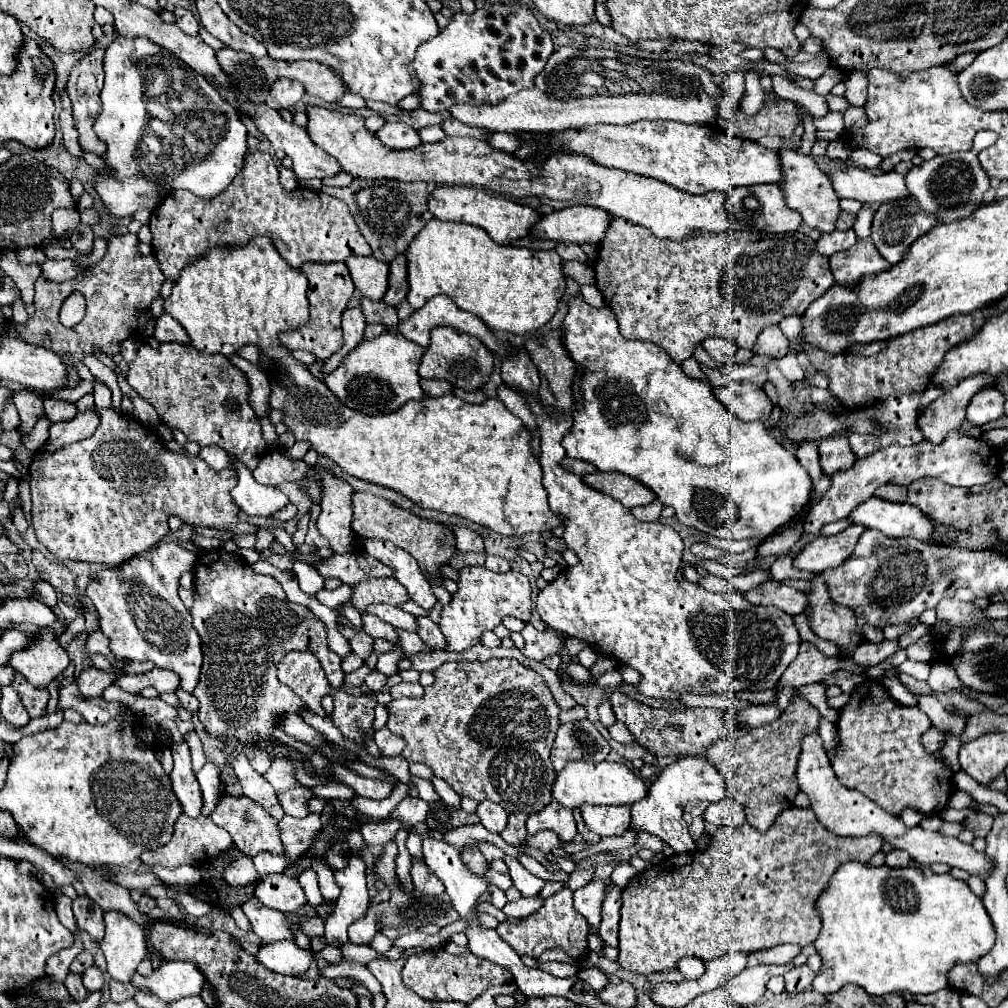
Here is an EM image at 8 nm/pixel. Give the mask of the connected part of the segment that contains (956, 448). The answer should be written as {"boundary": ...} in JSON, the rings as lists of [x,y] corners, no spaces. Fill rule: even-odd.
{"boundary":[[[954,429],[954,433],[948,433],[946,441],[938,445],[930,445],[928,441],[920,441],[916,445],[908,447],[898,447],[898,445],[888,445],[880,451],[874,451],[866,455],[864,459],[856,459],[854,467],[844,469],[834,473],[830,489],[824,493],[818,505],[814,505],[808,513],[808,519],[804,523],[804,535],[810,535],[810,541],[816,539],[816,533],[820,531],[822,525],[844,519],[852,513],[854,507],[858,507],[862,501],[870,499],[874,491],[880,485],[894,483],[894,485],[910,485],[912,481],[920,477],[936,477],[948,485],[954,487],[974,487],[974,485],[986,485],[992,479],[998,477],[998,467],[1002,465],[1000,461],[1000,451],[986,447],[980,449],[978,439],[966,437],[962,431]]]}

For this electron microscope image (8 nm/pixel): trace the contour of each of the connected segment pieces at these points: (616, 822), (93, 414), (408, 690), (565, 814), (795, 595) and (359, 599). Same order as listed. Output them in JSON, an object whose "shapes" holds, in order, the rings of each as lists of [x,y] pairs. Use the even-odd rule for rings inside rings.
{"shapes":[[[[582,805],[580,807],[582,817],[586,825],[602,835],[602,837],[612,837],[612,835],[622,835],[630,827],[630,807],[628,805]]],[[[88,409],[88,411],[80,411],[76,417],[72,417],[70,421],[62,421],[62,423],[54,423],[50,427],[50,437],[44,445],[44,449],[48,451],[56,451],[62,449],[74,441],[86,439],[94,435],[94,429],[98,429],[98,411],[96,409]]],[[[398,683],[394,687],[390,687],[390,695],[392,699],[400,699],[400,697],[422,697],[424,695],[424,687],[420,683]]],[[[552,801],[548,807],[544,807],[540,813],[534,813],[526,821],[528,833],[538,833],[538,831],[554,831],[558,833],[564,841],[574,841],[576,837],[576,821],[572,817],[572,809],[562,807],[558,801]]],[[[768,581],[768,583],[744,593],[744,597],[752,605],[772,605],[792,617],[804,613],[808,604],[807,595],[804,592],[780,585],[778,581]]],[[[370,579],[354,585],[354,597],[350,601],[360,613],[364,613],[364,609],[372,603],[400,605],[406,599],[408,593],[396,579]]]]}

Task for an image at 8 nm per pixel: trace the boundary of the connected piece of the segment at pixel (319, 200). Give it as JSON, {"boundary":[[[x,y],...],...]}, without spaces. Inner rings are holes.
{"boundary":[[[250,151],[244,169],[218,197],[200,199],[186,191],[170,193],[152,211],[148,223],[154,237],[152,249],[166,279],[178,279],[182,267],[210,247],[244,245],[256,235],[270,237],[292,267],[300,267],[306,261],[346,261],[354,255],[372,255],[346,203],[312,189],[286,191],[278,177],[278,167],[268,153]]]}

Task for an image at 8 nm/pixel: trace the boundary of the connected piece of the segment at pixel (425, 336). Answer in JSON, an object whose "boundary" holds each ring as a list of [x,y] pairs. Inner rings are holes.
{"boundary":[[[436,295],[432,297],[426,307],[414,311],[408,319],[398,323],[398,331],[408,339],[414,341],[422,347],[428,347],[428,339],[430,339],[430,331],[434,327],[440,325],[448,325],[460,333],[466,331],[466,335],[478,337],[480,341],[486,343],[486,347],[490,347],[492,351],[496,351],[500,355],[500,359],[506,357],[506,349],[510,349],[508,345],[500,343],[494,339],[494,335],[490,333],[490,329],[472,313],[466,313],[462,309],[456,307],[454,301],[450,301],[450,297],[446,295]]]}

